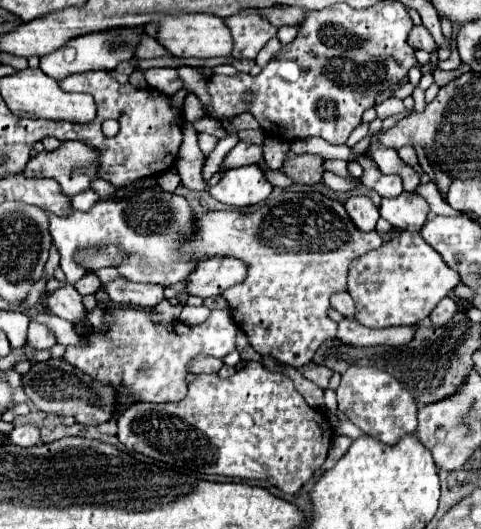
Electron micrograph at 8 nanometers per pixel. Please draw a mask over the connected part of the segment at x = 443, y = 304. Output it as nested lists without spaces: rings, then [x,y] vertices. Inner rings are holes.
[[[444,297],[436,307],[434,311],[430,313],[430,321],[434,325],[446,325],[458,311],[458,305],[456,305],[456,299],[454,297]]]

